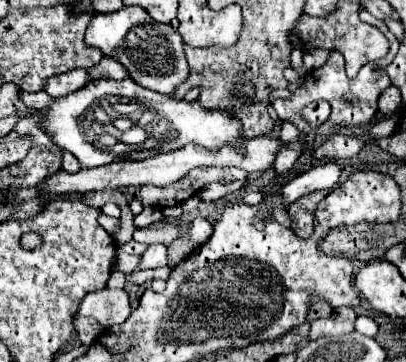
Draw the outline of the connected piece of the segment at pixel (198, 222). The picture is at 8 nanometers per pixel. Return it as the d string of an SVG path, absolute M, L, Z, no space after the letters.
M195 216L195 218L191 220L189 236L191 236L191 240L193 240L193 246L199 246L201 242L209 240L211 232L213 232L213 226L207 222L207 218L203 218L203 216Z

